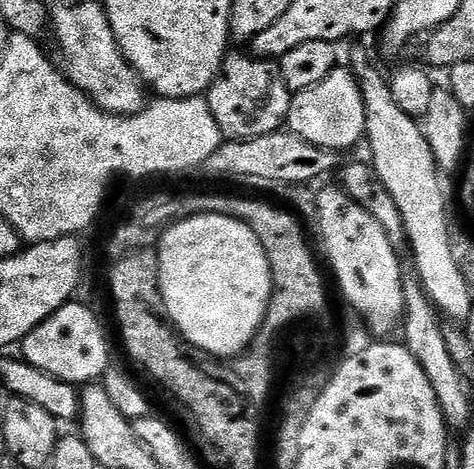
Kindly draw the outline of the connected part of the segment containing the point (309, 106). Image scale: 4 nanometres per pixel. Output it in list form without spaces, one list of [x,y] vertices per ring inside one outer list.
[[[334,68],[319,84],[306,90],[298,90],[289,99],[289,120],[287,129],[290,134],[307,140],[319,148],[346,152],[357,141],[365,138],[365,113],[363,96],[353,71],[348,68]]]

